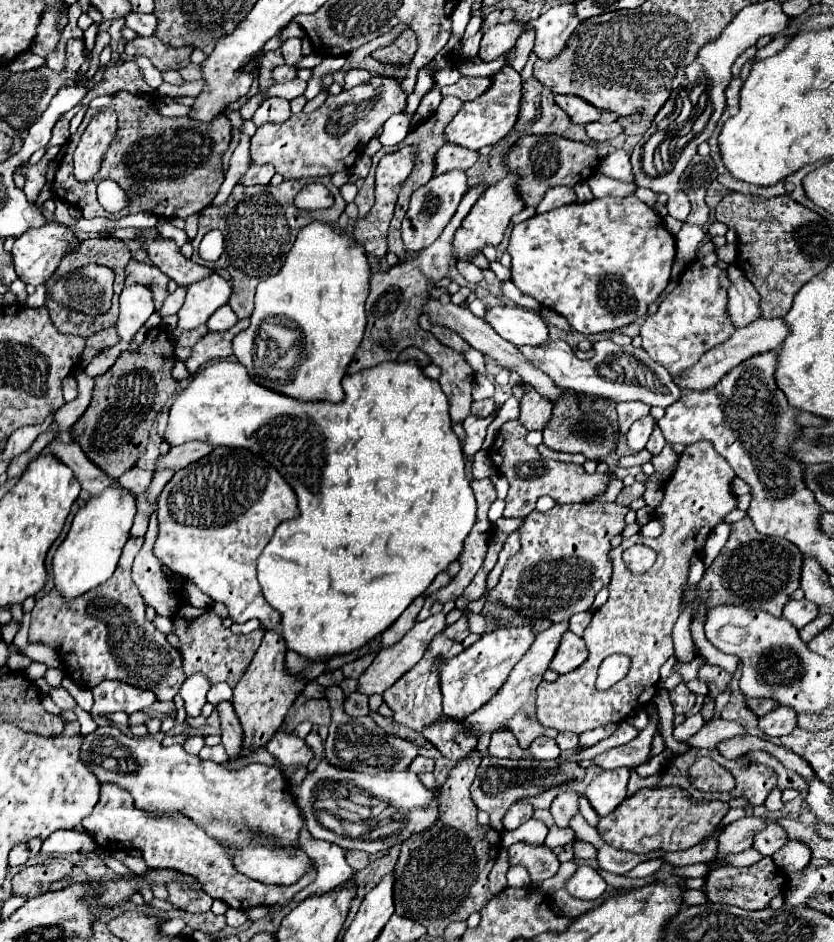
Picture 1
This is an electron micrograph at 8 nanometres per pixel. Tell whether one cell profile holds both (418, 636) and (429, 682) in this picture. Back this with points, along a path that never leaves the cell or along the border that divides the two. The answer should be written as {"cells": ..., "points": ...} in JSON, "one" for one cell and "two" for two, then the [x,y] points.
{"cells":"two","points":[[382,695],[384,692],[387,692],[387,689],[398,683],[401,677],[406,676],[422,660],[431,641],[434,641],[434,638],[443,632]]}

